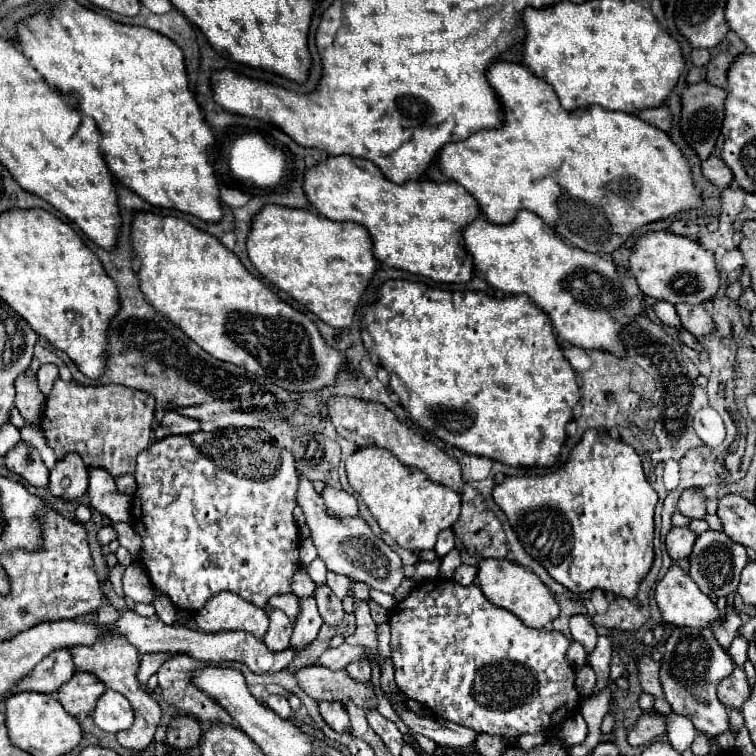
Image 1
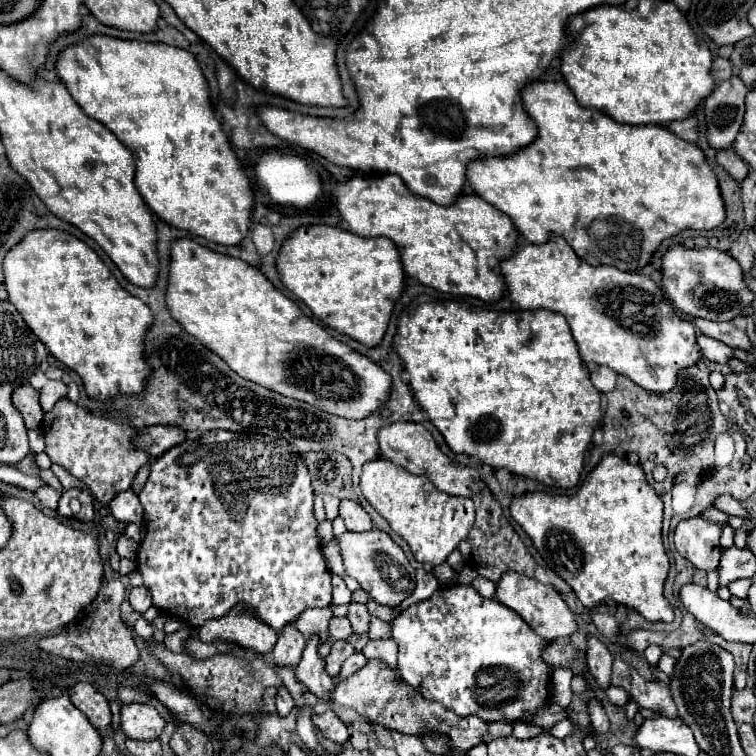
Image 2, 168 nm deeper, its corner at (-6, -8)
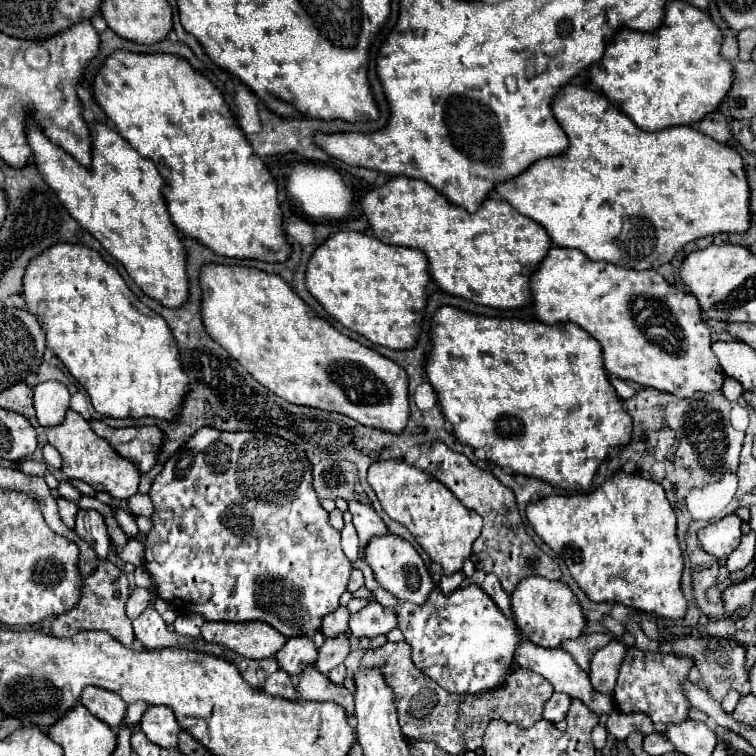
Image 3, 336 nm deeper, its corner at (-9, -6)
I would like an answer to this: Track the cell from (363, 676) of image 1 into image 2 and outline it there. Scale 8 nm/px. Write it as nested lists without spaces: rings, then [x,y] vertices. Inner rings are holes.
[[[353,653],[341,667],[341,671],[337,673],[337,679],[343,679],[343,677],[349,677],[351,673],[355,673],[357,669],[361,669],[361,665],[365,665],[367,659],[363,653]]]

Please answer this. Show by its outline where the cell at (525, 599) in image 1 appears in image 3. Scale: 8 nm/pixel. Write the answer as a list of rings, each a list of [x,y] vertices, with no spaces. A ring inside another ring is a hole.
[[[526,577],[510,595],[514,621],[522,635],[538,647],[558,647],[564,639],[576,639],[584,629],[584,613],[576,603],[576,595],[562,581],[548,581],[542,577]]]

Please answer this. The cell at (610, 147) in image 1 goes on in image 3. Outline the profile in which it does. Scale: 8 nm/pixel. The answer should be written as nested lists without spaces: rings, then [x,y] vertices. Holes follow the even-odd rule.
[[[564,85],[554,95],[550,107],[552,107],[552,113],[554,113],[556,121],[560,123],[560,127],[568,135],[568,141],[570,141],[568,149],[564,153],[538,159],[536,163],[532,163],[528,169],[524,169],[514,179],[496,183],[494,191],[504,201],[508,201],[518,213],[522,213],[522,215],[534,219],[538,225],[542,225],[554,245],[580,249],[592,261],[608,261],[608,263],[614,263],[614,265],[626,267],[626,269],[638,269],[640,271],[640,269],[652,269],[652,267],[660,267],[660,265],[668,263],[676,255],[676,251],[680,251],[686,243],[690,243],[694,239],[700,239],[700,237],[706,237],[706,235],[716,235],[716,233],[742,233],[742,231],[748,229],[748,225],[750,225],[748,183],[746,183],[746,175],[744,175],[744,167],[742,167],[742,157],[734,149],[730,149],[728,145],[718,143],[718,141],[698,133],[690,125],[666,127],[666,129],[660,129],[660,131],[654,131],[654,133],[642,131],[636,123],[630,121],[628,115],[624,115],[622,111],[612,107],[612,103],[608,103],[604,99],[604,95],[600,95],[600,93],[592,91],[592,89],[576,87],[576,85]]]

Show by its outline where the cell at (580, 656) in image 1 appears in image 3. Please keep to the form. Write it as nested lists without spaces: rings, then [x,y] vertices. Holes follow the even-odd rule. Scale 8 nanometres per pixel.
[[[554,693],[548,703],[544,705],[544,719],[550,723],[558,723],[566,717],[568,713],[568,705],[570,705],[570,697],[562,695],[562,693]]]

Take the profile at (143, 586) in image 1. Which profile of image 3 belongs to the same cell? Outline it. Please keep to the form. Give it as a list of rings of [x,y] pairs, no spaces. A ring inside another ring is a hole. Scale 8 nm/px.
[[[136,587],[126,603],[126,613],[130,619],[136,619],[150,605],[150,593],[142,587]]]

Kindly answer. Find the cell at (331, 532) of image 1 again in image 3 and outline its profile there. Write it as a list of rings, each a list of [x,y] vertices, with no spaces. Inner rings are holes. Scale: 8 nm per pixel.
[[[386,533],[382,537],[374,537],[368,541],[364,547],[364,561],[370,565],[374,579],[382,589],[398,597],[400,601],[410,601],[410,603],[424,603],[428,593],[432,591],[432,577],[420,559],[418,551],[404,539],[400,539],[394,533]]]

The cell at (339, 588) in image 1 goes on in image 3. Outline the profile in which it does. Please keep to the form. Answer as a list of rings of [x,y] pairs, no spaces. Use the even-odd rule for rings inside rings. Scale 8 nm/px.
[[[376,601],[368,603],[364,609],[358,613],[350,615],[350,633],[354,637],[376,637],[376,635],[386,635],[398,625],[396,613],[382,609]]]

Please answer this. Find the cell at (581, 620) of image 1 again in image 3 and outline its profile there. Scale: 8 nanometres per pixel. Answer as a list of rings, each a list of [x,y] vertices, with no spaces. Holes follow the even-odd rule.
[[[614,639],[594,653],[590,661],[590,683],[598,693],[604,693],[608,697],[614,695],[618,667],[622,665],[622,659],[626,657],[628,649],[630,649],[628,645]]]

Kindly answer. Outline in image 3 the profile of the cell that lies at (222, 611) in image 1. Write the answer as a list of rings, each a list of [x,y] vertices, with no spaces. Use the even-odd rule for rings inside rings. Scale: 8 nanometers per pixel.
[[[206,621],[202,625],[202,637],[210,643],[224,645],[248,659],[272,657],[286,643],[284,635],[278,635],[274,627],[261,621]]]

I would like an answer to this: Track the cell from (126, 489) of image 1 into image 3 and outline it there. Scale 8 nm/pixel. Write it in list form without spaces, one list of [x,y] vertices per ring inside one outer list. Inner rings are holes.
[[[158,463],[156,467],[152,467],[148,473],[142,473],[142,477],[140,477],[140,493],[148,493],[148,489],[150,489],[150,485],[152,485],[152,481],[154,481],[154,477],[160,473],[160,469],[162,469],[162,463]]]

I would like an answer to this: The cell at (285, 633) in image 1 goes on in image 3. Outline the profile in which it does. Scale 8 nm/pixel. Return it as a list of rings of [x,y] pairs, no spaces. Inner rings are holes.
[[[300,635],[284,643],[284,647],[276,653],[276,661],[288,675],[296,677],[302,673],[302,669],[308,663],[316,661],[316,655],[318,655],[318,649],[314,647],[312,637]]]

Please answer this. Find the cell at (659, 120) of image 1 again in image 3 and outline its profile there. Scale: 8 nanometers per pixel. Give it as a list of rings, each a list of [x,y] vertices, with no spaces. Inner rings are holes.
[[[714,111],[714,113],[706,115],[706,117],[704,117],[702,121],[698,121],[694,127],[696,127],[700,133],[704,133],[704,135],[716,139],[716,141],[722,141],[722,143],[726,143],[728,139],[732,139],[730,129],[726,127],[726,117],[724,117],[720,111]]]

